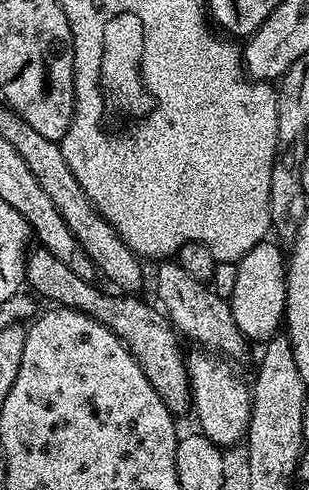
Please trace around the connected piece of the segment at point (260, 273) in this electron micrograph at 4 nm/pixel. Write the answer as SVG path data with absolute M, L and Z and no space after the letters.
M274 240L259 241L237 262L237 284L229 298L233 319L248 342L266 343L280 332L287 311L287 261Z

